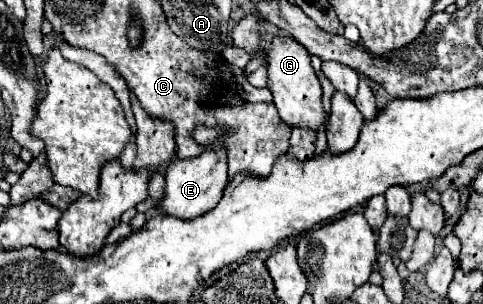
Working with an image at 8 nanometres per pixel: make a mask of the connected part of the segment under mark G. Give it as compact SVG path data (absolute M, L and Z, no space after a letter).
M276 36L270 44L270 48L266 50L266 70L268 70L268 90L274 96L278 116L286 124L318 130L328 120L328 116L324 114L324 108L322 108L320 82L310 64L310 54L302 44L298 44L290 36Z

